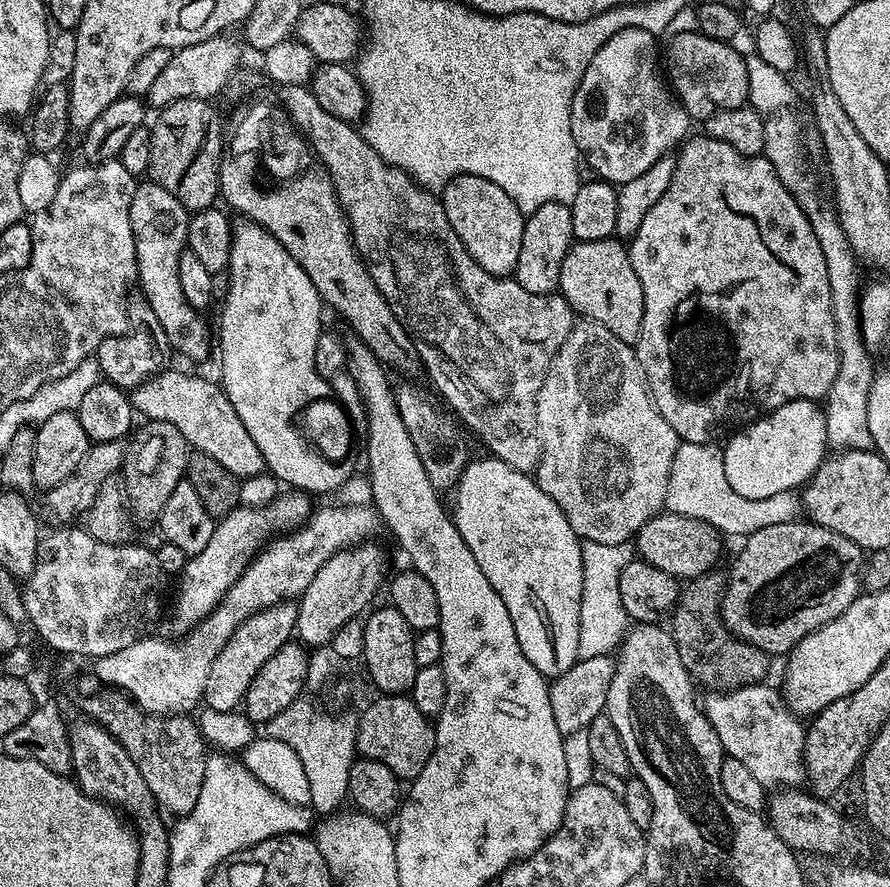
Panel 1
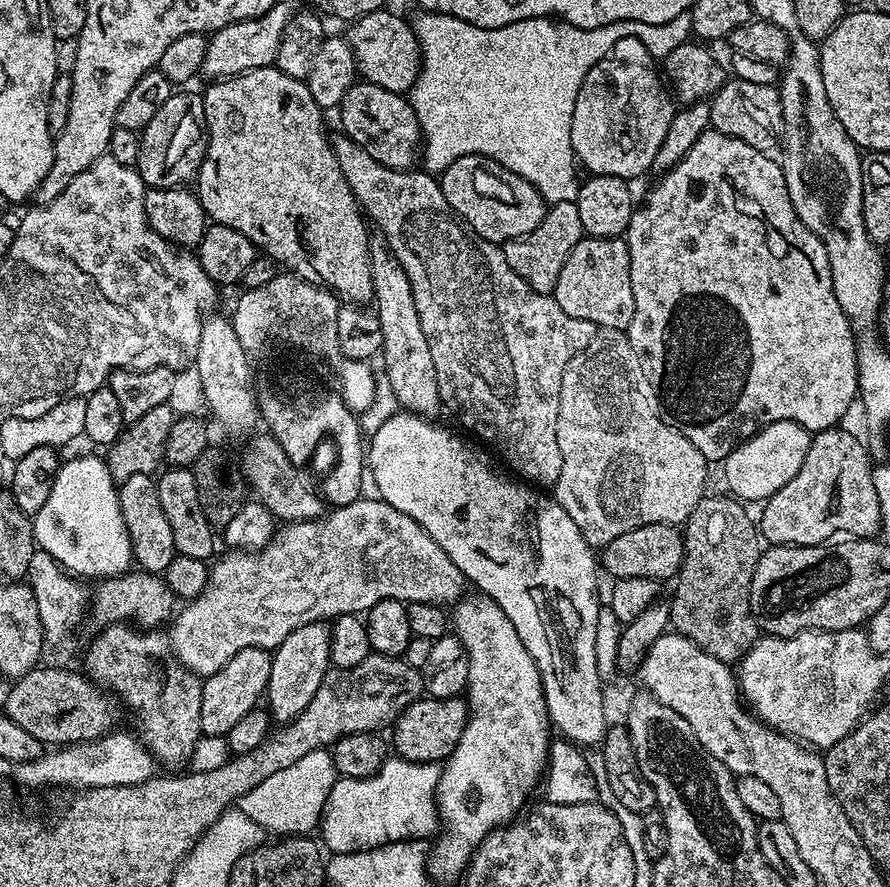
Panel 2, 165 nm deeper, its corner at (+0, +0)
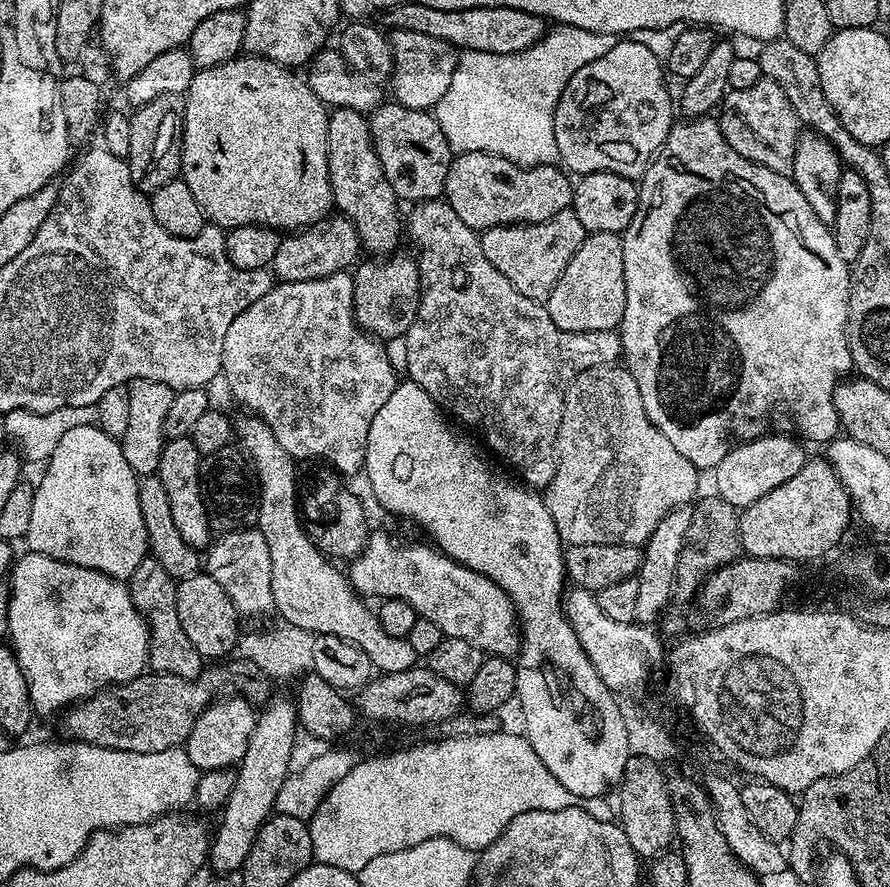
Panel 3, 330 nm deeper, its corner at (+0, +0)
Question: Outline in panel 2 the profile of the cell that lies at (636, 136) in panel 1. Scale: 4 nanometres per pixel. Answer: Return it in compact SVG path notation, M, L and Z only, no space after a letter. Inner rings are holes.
M627 36L618 42L614 42L614 46L608 51L606 58L599 60L590 70L590 74L586 74L586 78L582 82L582 90L578 90L578 98L574 102L574 118L570 126L570 138L572 139L572 148L576 152L577 161L583 167L585 164L589 168L587 170L589 173L597 176L633 178L632 176L642 175L644 171L647 173L654 162L654 154L658 154L658 146L662 146L662 138L666 138L666 130L669 128L676 111L678 111L677 105L674 103L665 81L662 79L662 72L658 67L657 57L652 56L650 50L646 50L646 46L642 46L642 42L638 42L638 38L634 38L633 36Z

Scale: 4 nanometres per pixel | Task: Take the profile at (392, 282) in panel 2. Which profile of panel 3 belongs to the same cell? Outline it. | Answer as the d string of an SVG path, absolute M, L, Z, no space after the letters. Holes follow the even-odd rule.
M349 108L331 109L326 130L326 154L328 155L328 177L335 211L352 222L365 253L395 253L399 249L396 247L400 244L400 236L402 240L402 208L400 212L399 206L401 205L394 194L394 186L386 182L382 162L378 162L378 154L374 150L374 142L368 125L368 116Z

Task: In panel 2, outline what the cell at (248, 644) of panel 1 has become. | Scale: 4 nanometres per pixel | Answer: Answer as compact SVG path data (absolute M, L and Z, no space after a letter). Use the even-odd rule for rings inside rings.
M247 648L234 654L222 670L203 681L202 690L202 718L200 731L205 736L227 737L230 726L234 726L244 715L250 714L252 708L261 703L262 697L267 693L270 682L270 666L272 657L269 649Z

